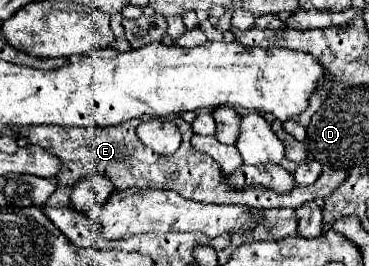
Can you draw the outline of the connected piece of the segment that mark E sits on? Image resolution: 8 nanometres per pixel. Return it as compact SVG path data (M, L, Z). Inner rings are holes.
M173 116L173 122L179 126L183 134L183 144L173 156L157 154L151 148L143 146L137 138L135 130L145 118L127 120L119 126L107 126L107 128L59 128L59 126L33 126L33 128L21 128L17 134L27 136L31 144L39 144L45 150L53 152L63 160L63 168L57 176L59 184L73 186L81 176L85 174L105 174L113 184L115 190L127 190L127 188L165 188L175 190L181 196L195 200L195 202L211 202L211 204L243 204L251 208L299 208L301 204L309 202L311 198L327 198L343 180L347 180L347 172L337 168L323 168L321 176L313 186L301 186L293 188L287 194L275 194L269 188L257 186L257 188L243 188L237 190L225 182L225 174L215 164L215 160L191 146L191 124L181 120L179 116Z

